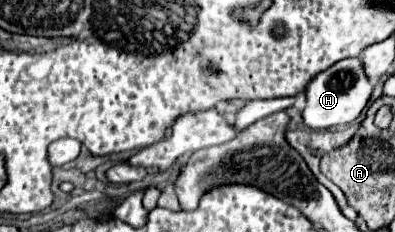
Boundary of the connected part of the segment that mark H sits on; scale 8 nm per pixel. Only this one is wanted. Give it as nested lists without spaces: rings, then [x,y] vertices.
[[[359,58],[341,60],[341,62],[333,64],[331,68],[323,70],[321,74],[317,74],[317,78],[313,78],[309,82],[309,86],[307,86],[307,106],[303,110],[303,122],[305,122],[307,128],[313,128],[313,130],[345,126],[361,114],[371,92],[373,92],[373,84],[365,76],[361,60]]]

